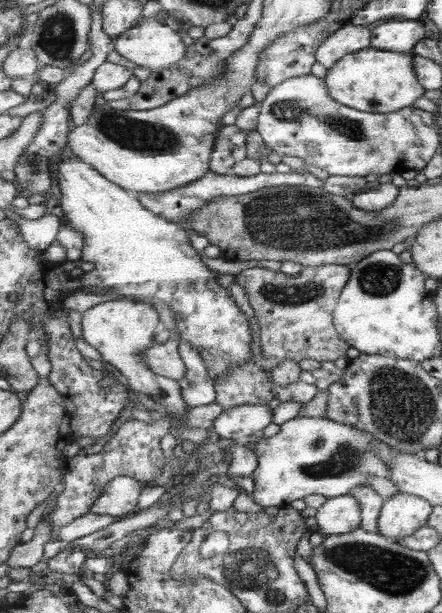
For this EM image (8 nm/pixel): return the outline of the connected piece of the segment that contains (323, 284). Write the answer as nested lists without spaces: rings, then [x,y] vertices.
[[[341,264],[304,266],[295,276],[254,266],[235,276],[255,311],[260,326],[259,345],[266,364],[275,368],[285,360],[299,363],[308,357],[318,362],[343,364],[346,361],[350,345],[334,325],[334,309],[351,276],[352,266]]]

